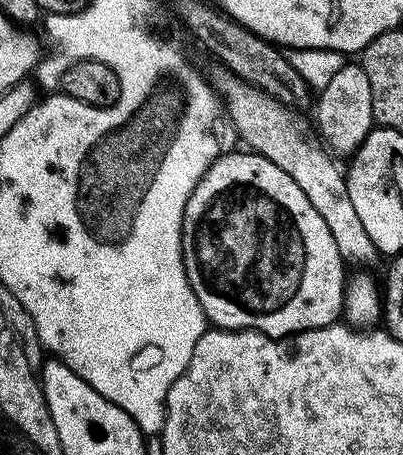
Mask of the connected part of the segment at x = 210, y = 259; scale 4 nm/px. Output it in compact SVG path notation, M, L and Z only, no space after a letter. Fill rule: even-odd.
M237 150L232 154L222 154L207 170L205 177L195 186L195 192L187 202L185 221L183 222L183 262L187 270L187 278L191 282L191 290L195 290L195 298L199 298L199 306L203 306L205 319L214 329L222 332L258 332L270 336L272 340L282 341L301 335L303 332L314 332L320 328L330 328L342 319L345 311L345 292L347 262L341 257L339 246L335 246L335 238L331 238L331 230L327 230L327 222L319 215L319 210L311 206L311 198L295 186L295 178L291 178L275 162L258 156L249 150Z

